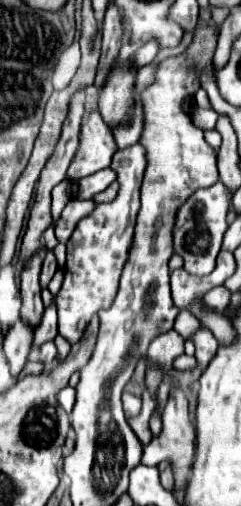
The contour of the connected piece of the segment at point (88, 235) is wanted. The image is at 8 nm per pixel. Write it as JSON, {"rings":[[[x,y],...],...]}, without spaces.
{"rings":[[[142,144],[118,150],[112,158],[112,170],[116,170],[120,182],[116,200],[108,204],[98,204],[90,216],[82,218],[70,242],[66,244],[68,260],[64,268],[64,282],[56,296],[56,304],[58,304],[58,332],[70,344],[82,338],[92,316],[108,308],[108,304],[112,304],[118,292],[120,272],[128,262],[128,252],[132,250],[134,244],[134,226],[140,208],[140,184],[146,164],[148,160]]]}

